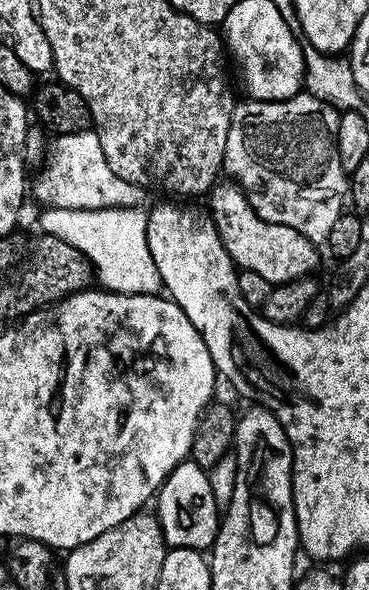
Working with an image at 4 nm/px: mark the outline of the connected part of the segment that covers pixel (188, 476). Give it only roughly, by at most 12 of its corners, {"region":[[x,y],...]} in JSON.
{"region":[[179,464],[156,493],[168,548],[211,549],[222,512],[205,469]]}

